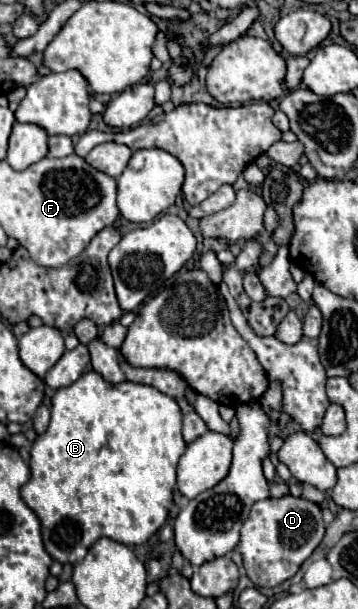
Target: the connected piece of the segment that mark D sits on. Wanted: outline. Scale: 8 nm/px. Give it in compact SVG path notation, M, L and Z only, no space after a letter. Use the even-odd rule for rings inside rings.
M280 497L264 499L254 503L246 523L240 531L238 551L244 559L244 569L248 579L256 587L276 587L296 575L300 565L312 555L324 537L324 523L320 507L302 497Z

